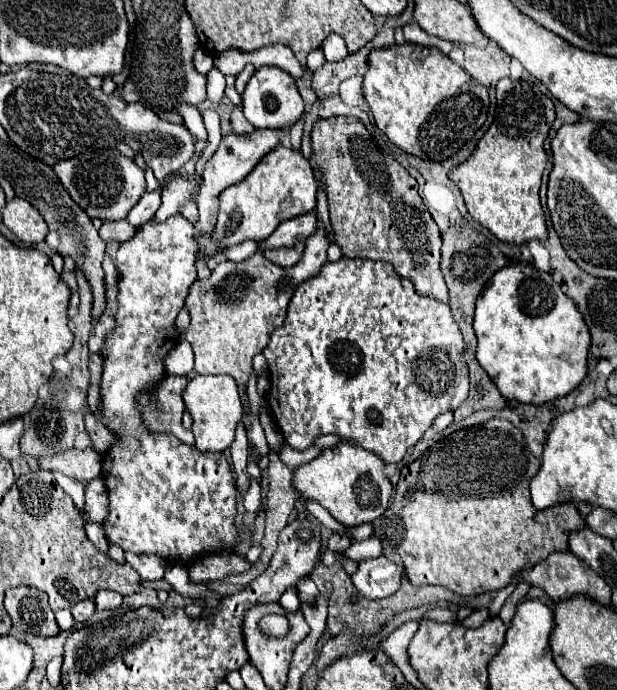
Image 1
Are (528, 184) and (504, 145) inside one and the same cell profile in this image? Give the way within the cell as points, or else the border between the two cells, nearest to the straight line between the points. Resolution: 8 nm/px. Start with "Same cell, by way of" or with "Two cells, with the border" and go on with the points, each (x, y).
Same cell, by way of (526, 182)

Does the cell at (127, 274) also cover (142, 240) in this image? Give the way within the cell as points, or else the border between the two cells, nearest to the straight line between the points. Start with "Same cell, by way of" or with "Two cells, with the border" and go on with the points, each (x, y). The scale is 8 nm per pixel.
Same cell, by way of (132, 257)

